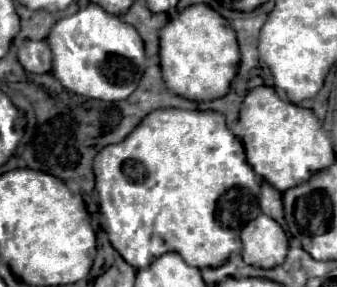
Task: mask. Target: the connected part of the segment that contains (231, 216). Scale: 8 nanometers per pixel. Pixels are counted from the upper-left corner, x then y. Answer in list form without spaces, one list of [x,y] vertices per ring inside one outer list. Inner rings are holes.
[[[157,109],[151,111],[137,127],[135,131],[123,139],[121,143],[115,145],[107,145],[103,151],[97,153],[95,157],[95,165],[93,165],[93,173],[95,173],[95,191],[99,195],[99,213],[101,213],[101,227],[107,233],[113,249],[135,269],[145,269],[153,259],[161,257],[163,253],[179,253],[183,257],[183,261],[191,267],[219,267],[227,261],[227,257],[231,253],[237,253],[241,249],[241,239],[239,233],[241,229],[253,221],[259,215],[259,181],[257,175],[253,173],[253,169],[247,165],[245,161],[245,151],[243,151],[243,143],[227,129],[225,117],[217,111],[187,111],[187,109]]]

